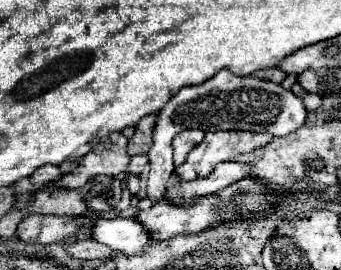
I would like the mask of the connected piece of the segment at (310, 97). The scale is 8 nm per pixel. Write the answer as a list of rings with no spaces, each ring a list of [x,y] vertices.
[[[294,84],[294,88],[292,88],[292,92],[296,94],[296,96],[300,96],[300,100],[304,102],[304,106],[306,106],[306,110],[308,112],[312,112],[312,110],[316,110],[318,106],[320,106],[320,96],[318,94],[312,94],[312,92],[306,92],[302,86],[298,86],[298,84]]]

